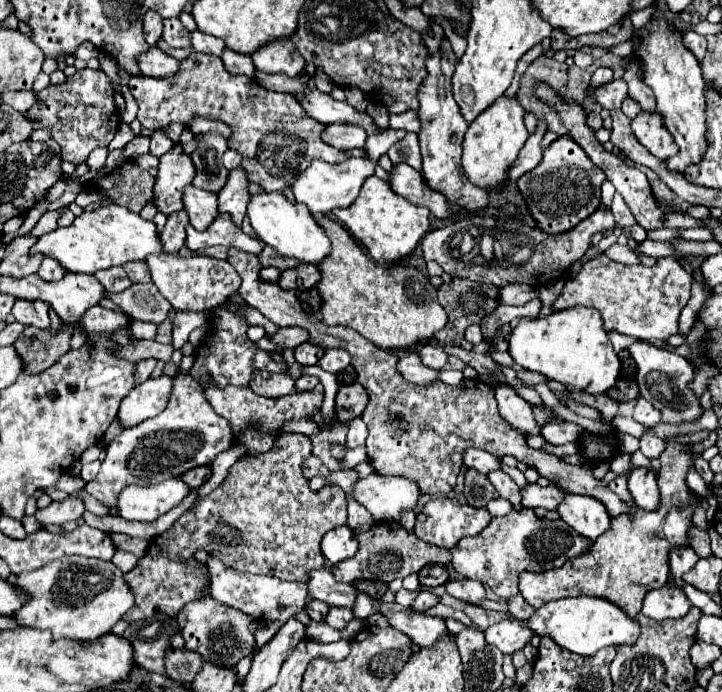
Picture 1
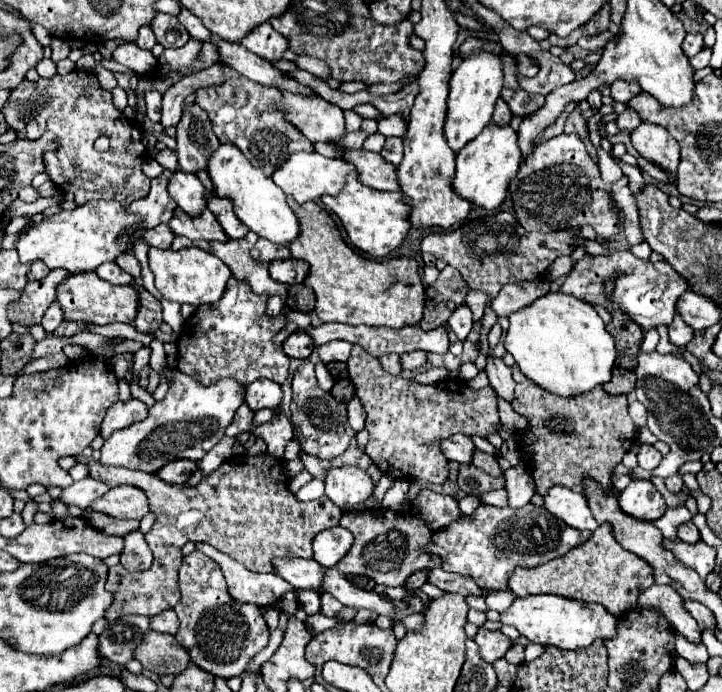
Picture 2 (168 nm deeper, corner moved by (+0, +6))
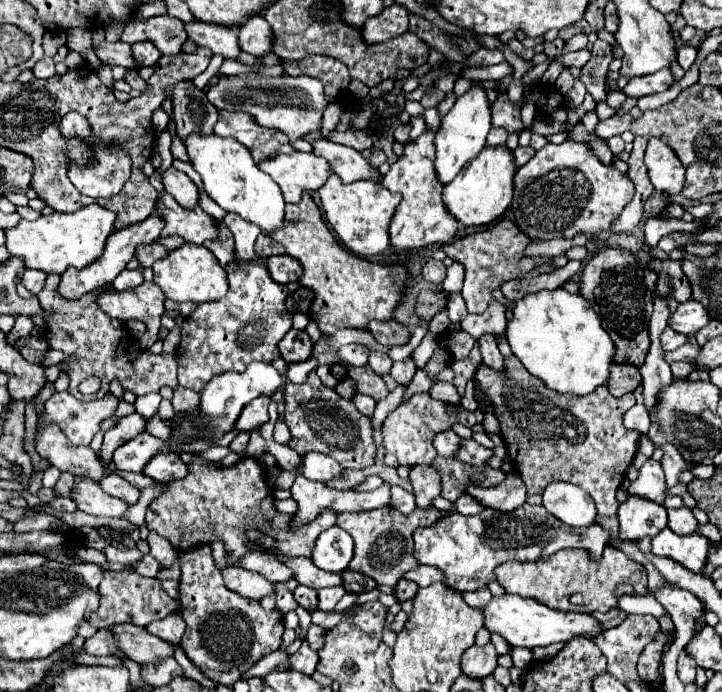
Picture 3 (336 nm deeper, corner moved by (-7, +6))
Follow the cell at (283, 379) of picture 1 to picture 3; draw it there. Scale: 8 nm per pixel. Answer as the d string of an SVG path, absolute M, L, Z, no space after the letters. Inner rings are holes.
M259 396L259 398L251 400L243 408L243 412L237 418L237 424L233 426L233 430L237 430L237 432L253 432L253 430L259 430L259 426L263 426L269 420L269 414L267 414L269 402L271 402L271 398L267 398L267 396Z

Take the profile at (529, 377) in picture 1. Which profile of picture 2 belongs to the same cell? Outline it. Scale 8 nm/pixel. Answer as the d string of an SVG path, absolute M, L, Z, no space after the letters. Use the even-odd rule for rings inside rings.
M512 366L512 374L516 380L516 398L512 406L532 424L530 430L522 432L520 450L524 452L528 468L536 478L536 492L544 496L552 486L566 486L574 492L582 492L584 476L592 476L604 488L610 488L610 470L622 460L638 436L638 430L628 414L626 396L612 396L600 386L570 398L554 396L538 388L532 380L526 380L518 366Z

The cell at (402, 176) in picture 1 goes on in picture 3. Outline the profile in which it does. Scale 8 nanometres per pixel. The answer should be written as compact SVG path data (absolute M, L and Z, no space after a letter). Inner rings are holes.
M319 138L319 140L311 142L311 146L313 146L315 156L329 160L333 174L337 174L341 178L341 182L345 182L345 184L351 184L357 180L375 180L375 182L381 180L381 174L377 170L371 170L367 160L349 146L335 144L327 138Z

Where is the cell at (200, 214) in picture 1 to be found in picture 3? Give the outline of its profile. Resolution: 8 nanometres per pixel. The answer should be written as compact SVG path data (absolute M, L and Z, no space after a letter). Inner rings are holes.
M171 166L161 174L161 182L165 186L165 192L169 192L183 208L197 206L199 192L197 192L197 186L189 180L187 174L183 174L183 172L179 172Z

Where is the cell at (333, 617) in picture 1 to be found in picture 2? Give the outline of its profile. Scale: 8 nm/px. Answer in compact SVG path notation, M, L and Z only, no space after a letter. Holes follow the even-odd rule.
M322 592L322 610L320 610L320 614L334 618L340 610L342 610L342 604L334 596L330 596L328 592Z

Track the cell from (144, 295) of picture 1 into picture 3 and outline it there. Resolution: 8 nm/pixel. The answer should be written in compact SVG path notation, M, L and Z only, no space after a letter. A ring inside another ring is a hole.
M181 386L173 388L173 408L175 412L197 412L197 404L199 404L199 394Z

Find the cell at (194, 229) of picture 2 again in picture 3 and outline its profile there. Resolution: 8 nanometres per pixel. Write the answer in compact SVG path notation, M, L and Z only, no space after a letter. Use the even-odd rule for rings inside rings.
M161 192L155 204L155 214L163 218L165 228L161 230L161 236L181 236L189 244L203 244L205 240L211 240L217 236L217 226L211 216L207 216L199 206L185 210L181 208L173 196L167 192Z

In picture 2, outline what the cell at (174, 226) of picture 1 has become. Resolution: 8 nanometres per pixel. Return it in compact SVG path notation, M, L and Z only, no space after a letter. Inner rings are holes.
M158 224L158 228L150 228L146 230L144 234L144 240L150 244L150 246L156 246L156 248L162 248L162 250L168 250L172 246L172 240L174 240L174 232L170 232L170 226L166 224Z

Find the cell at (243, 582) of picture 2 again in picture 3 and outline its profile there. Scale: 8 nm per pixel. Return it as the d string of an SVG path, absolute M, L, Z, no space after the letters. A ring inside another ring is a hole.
M227 566L221 574L225 580L225 586L243 598L261 600L261 596L273 592L273 584L265 580L261 574L255 574L237 566Z

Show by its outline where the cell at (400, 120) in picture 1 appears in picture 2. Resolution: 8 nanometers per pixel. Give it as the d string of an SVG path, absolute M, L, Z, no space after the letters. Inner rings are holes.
M390 114L390 116L384 116L378 120L378 132L384 134L386 138L404 136L406 130L408 130L408 126L406 126L406 120L402 118L402 114Z

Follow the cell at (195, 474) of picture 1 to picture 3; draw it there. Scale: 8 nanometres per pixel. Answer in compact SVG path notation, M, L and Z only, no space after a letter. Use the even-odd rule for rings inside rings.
M161 452L161 456L155 456L155 460L149 460L145 464L145 476L153 478L155 482L173 482L177 478L183 478L187 472L187 466L179 460L179 454L173 452Z

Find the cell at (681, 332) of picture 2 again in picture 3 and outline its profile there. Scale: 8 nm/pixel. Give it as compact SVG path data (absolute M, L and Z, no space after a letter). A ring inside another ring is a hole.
M665 328L663 334L661 334L661 348L663 348L663 350L675 350L675 348L679 348L679 346L685 344L685 342L687 342L687 336L677 334L677 332L673 332L671 328Z

